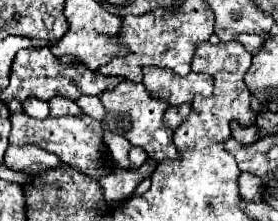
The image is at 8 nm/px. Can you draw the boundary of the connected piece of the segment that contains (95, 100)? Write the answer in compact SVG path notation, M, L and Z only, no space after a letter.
M79 97L75 103L79 105L79 109L81 109L85 115L95 117L95 119L99 119L99 121L103 123L103 119L105 119L105 109L103 109L99 97Z

